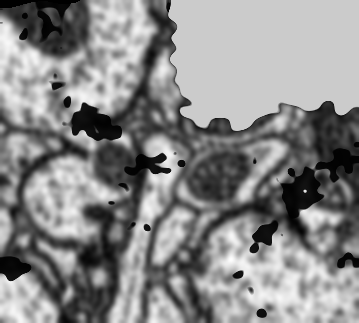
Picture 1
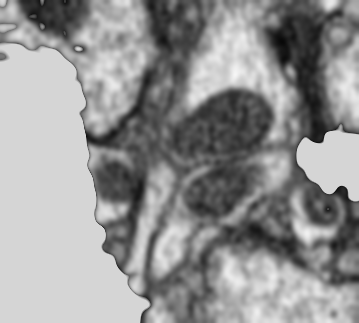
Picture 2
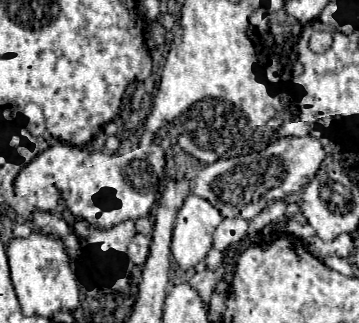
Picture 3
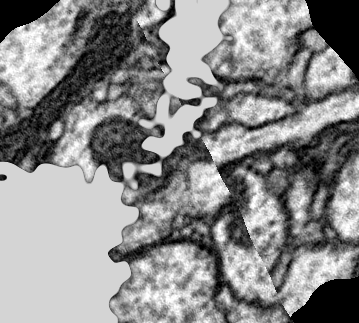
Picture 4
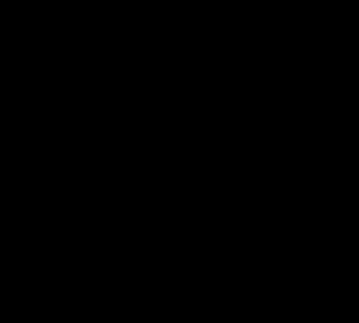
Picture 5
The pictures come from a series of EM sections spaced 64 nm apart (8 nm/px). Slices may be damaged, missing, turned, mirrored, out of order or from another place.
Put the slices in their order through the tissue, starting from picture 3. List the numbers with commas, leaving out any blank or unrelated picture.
3, 2, 1, 4

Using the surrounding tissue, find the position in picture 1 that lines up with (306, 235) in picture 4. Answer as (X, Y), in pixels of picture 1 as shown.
(28, 244)

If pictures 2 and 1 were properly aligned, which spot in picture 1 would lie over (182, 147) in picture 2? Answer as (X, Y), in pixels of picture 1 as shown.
(186, 130)

